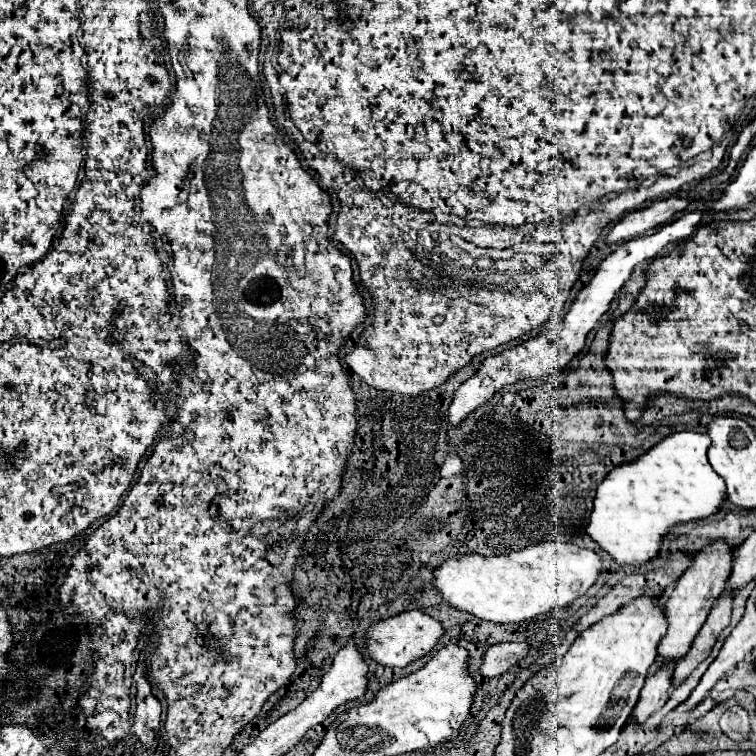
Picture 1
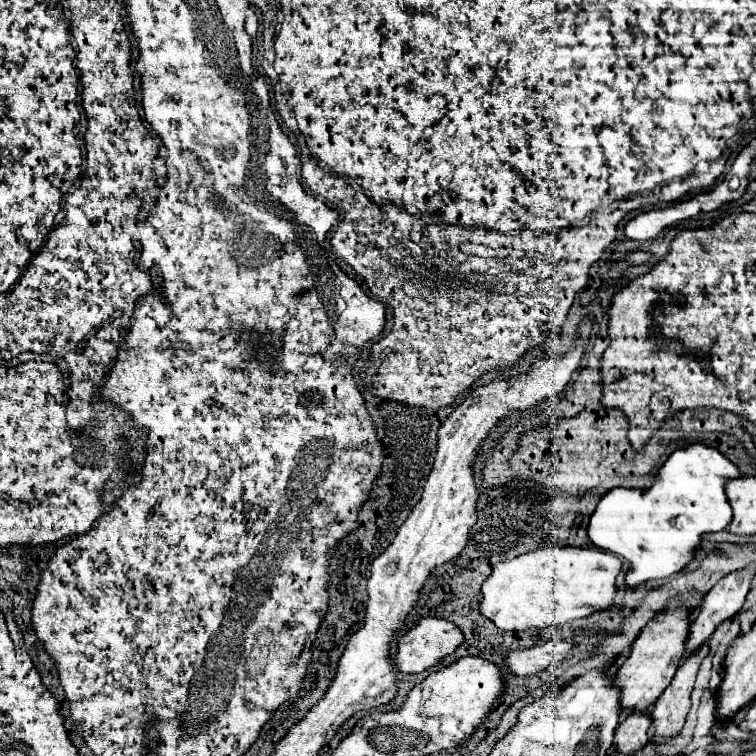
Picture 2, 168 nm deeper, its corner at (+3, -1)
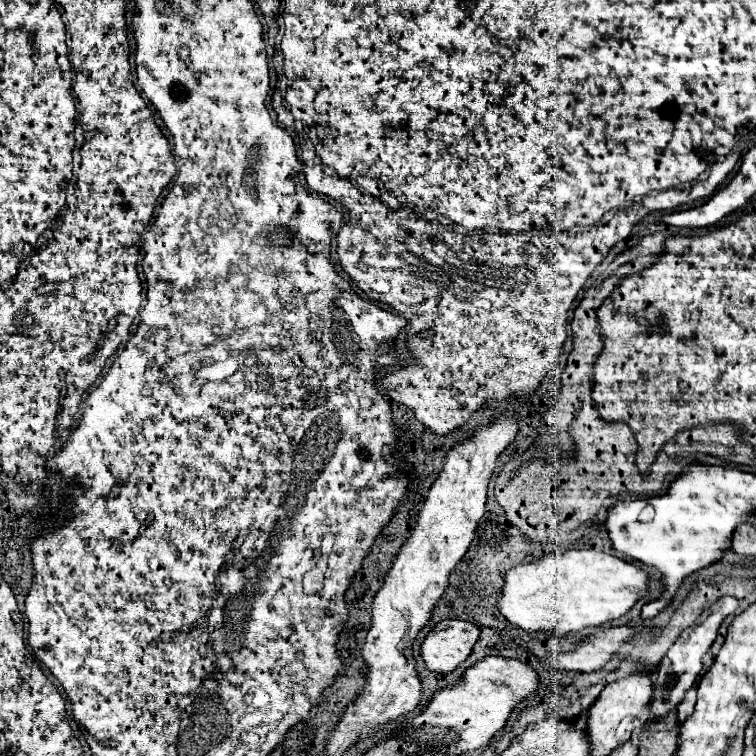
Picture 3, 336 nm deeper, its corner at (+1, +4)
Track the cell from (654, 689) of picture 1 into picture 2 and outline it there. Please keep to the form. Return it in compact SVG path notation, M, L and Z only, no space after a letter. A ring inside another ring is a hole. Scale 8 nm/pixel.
M634 713L634 717L626 717L620 723L620 727L616 729L616 737L614 737L616 749L622 753L642 749L650 741L648 729L650 729L650 715L648 713L644 713L644 715Z

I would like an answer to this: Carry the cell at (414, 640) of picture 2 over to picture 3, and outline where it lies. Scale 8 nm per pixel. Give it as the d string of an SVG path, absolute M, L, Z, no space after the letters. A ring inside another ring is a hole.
M444 620L422 642L422 658L430 670L450 674L470 656L478 638L480 628L476 624Z

